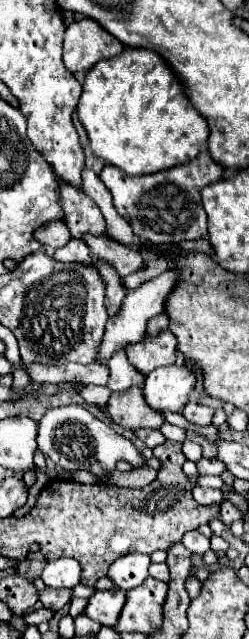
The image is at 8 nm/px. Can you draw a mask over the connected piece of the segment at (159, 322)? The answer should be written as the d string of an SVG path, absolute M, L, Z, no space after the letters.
M158 315L158 317L154 317L152 321L148 321L148 331L146 331L146 335L156 335L158 331L162 331L162 329L166 329L168 327L168 315Z

